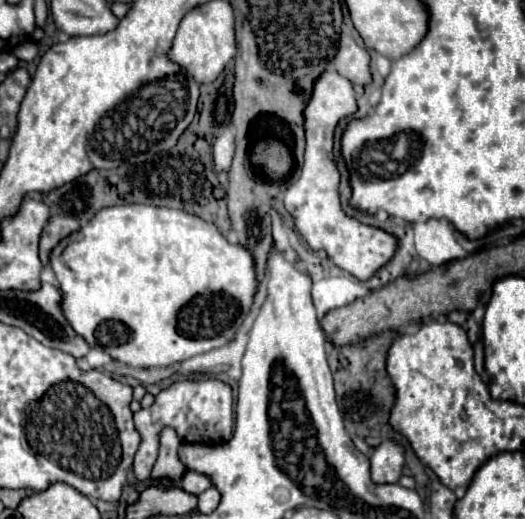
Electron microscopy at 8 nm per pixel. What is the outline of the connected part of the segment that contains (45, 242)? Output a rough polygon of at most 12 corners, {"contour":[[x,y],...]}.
{"contour":[[64,215],[50,217],[40,235],[40,259],[48,267],[48,255],[60,239],[78,227]]}

